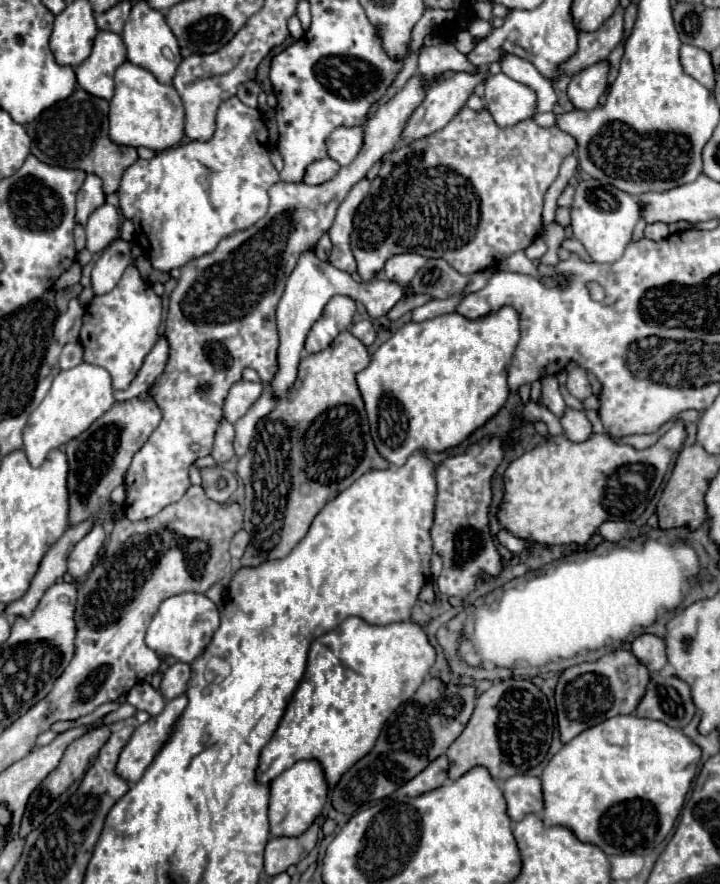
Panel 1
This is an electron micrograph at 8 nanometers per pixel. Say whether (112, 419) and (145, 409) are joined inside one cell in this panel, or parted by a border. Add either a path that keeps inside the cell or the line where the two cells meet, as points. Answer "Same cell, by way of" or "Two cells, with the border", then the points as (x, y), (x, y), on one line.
Same cell, by way of (122, 419)

